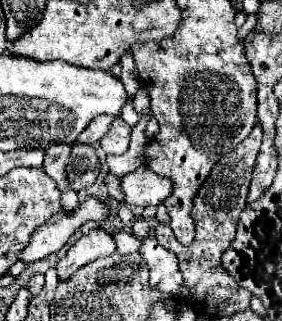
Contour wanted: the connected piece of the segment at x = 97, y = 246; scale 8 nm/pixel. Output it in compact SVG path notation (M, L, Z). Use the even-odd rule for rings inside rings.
M102 228L100 230L92 230L90 234L80 236L70 246L70 250L58 260L58 264L56 264L58 278L60 280L68 280L78 268L86 266L88 262L92 262L96 258L110 256L114 250L116 250L114 238L108 232L104 232Z

